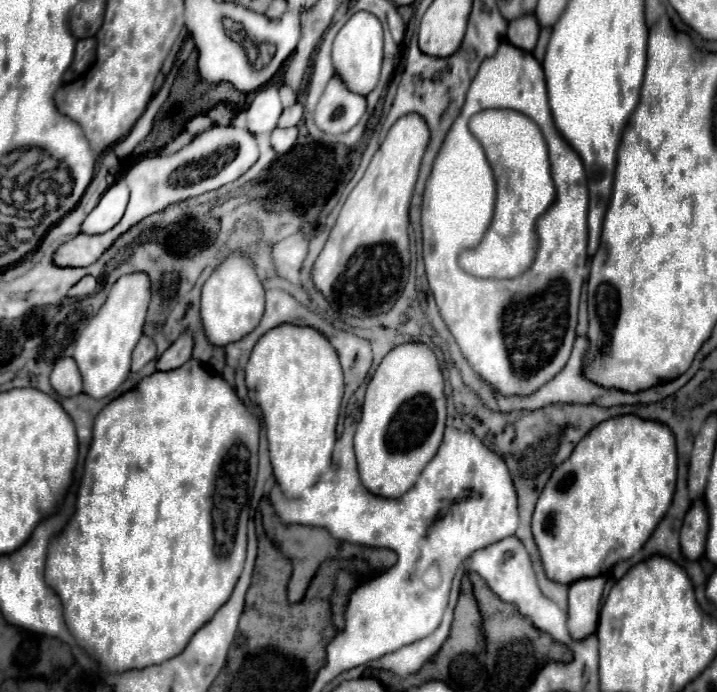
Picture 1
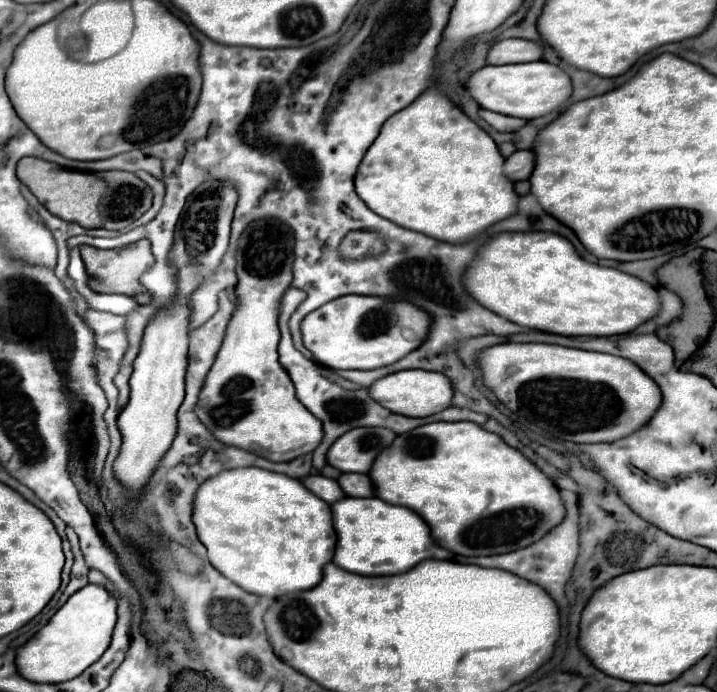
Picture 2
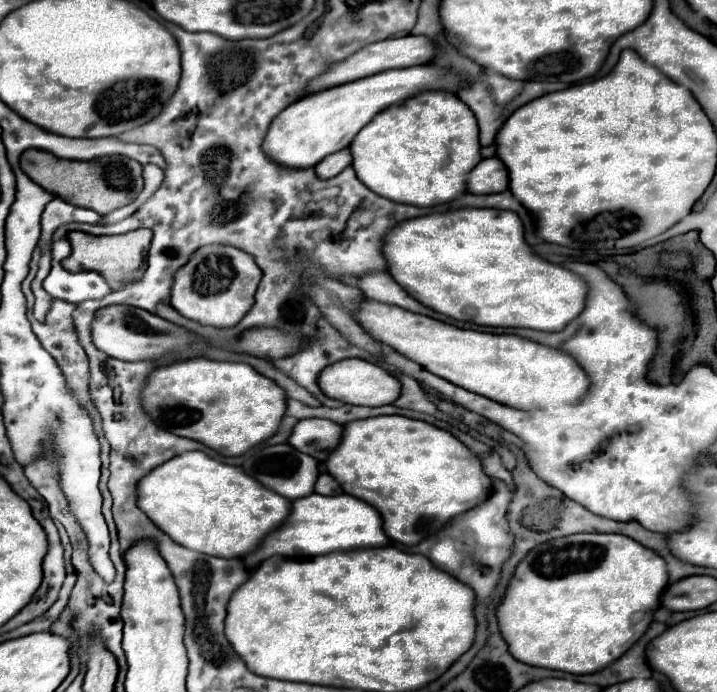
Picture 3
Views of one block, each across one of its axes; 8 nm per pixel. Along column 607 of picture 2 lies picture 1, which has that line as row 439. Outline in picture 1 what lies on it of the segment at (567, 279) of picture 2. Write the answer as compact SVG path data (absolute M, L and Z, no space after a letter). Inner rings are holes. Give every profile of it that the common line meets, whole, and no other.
M278 326L266 332L246 368L248 398L264 416L270 464L284 496L304 496L332 460L344 376L332 344L314 328Z

